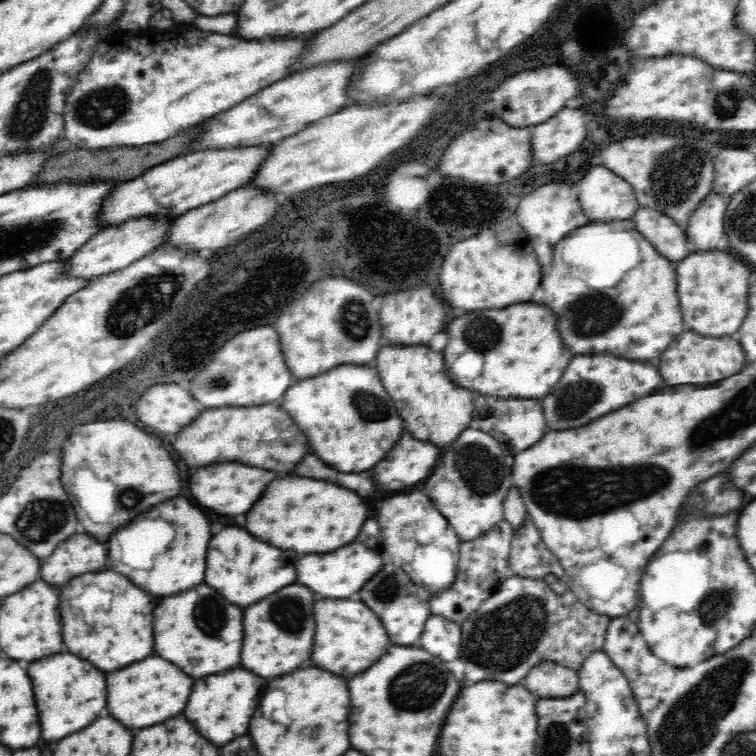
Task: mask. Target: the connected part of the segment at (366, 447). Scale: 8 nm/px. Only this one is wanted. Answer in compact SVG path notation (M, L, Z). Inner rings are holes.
M338 365L312 378L295 380L280 405L310 438L314 454L342 472L370 470L402 438L405 419L382 384L377 368Z

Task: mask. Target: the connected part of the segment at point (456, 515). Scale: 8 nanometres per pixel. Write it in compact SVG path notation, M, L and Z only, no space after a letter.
M472 425L468 426L442 451L437 464L436 470L426 479L424 490L446 520L449 520L450 526L454 527L460 542L476 541L505 518L503 500L508 490L516 485L513 480L513 457L503 451L492 435L474 429Z

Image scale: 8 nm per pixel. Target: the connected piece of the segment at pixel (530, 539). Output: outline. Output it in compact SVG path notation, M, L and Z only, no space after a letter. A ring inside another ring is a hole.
M529 514L524 516L522 526L514 529L510 558L513 575L543 579L546 574L556 574L564 579L565 570L560 559L549 549Z

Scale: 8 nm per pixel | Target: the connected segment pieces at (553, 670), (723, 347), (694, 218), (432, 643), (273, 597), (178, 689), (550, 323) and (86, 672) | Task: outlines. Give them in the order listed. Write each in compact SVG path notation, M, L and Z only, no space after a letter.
M545 659L530 668L522 684L539 699L562 698L579 690L578 675L573 668Z
M688 329L682 332L670 346L668 350L660 356L660 366L662 366L662 376L666 384L710 384L718 383L722 378L742 371L742 366L746 364L746 355L741 342L734 340L736 335L722 335L708 338L702 334Z
M710 193L701 205L691 214L686 224L693 250L710 251L724 236L724 217L730 198Z
M430 615L425 622L425 629L419 638L418 646L442 658L444 662L452 662L459 658L462 644L460 623L448 620L440 615Z
M290 584L246 608L244 614L246 642L242 648L242 664L254 674L272 678L288 674L310 660L314 648L314 592L302 584Z
M150 656L138 664L110 672L108 712L114 714L114 718L118 718L124 726L130 726L130 728L154 726L184 710L184 706L188 704L192 686L194 686L194 678L184 674L178 666L174 666L172 662L160 656Z
M540 302L515 303L510 306L488 310L478 310L456 318L448 326L450 340L443 349L445 366L453 382L460 386L470 386L479 394L494 394L500 398L536 398L543 399L554 390L564 375L575 353L568 348L556 328L557 311Z
M54 654L32 662L30 678L34 678L34 694L38 694L42 738L48 742L90 726L106 710L106 674L74 654Z

